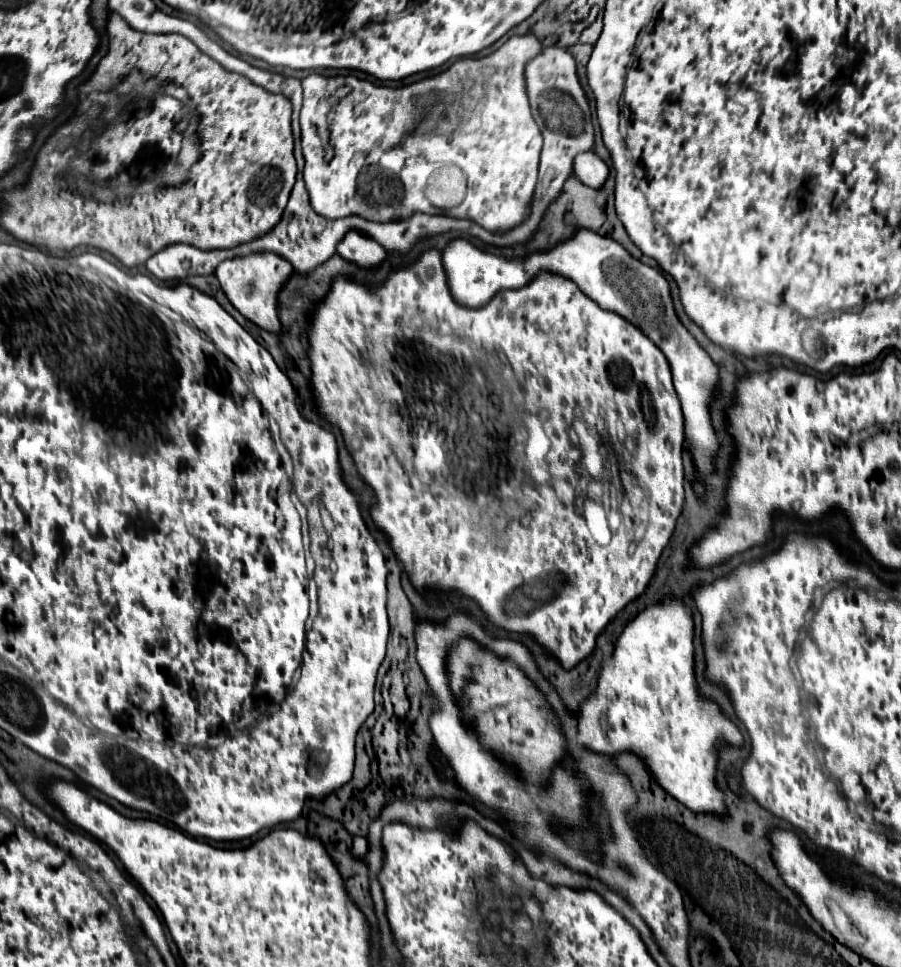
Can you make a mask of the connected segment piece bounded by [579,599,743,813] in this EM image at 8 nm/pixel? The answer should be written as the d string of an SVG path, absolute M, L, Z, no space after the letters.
M665 599L655 607L647 607L623 629L615 643L615 659L605 663L605 677L599 677L595 693L579 705L579 739L593 751L609 755L635 751L647 761L655 781L685 807L701 813L723 811L721 793L713 785L713 747L715 741L723 739L741 745L743 737L715 703L697 695L693 677L693 621L681 601Z

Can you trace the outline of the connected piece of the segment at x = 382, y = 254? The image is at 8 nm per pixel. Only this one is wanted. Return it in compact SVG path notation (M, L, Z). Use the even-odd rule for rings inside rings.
M349 231L345 235L345 239L337 245L337 253L341 253L341 257L345 257L345 261L349 261L365 271L377 269L379 263L383 263L387 259L387 251L381 249L381 245L377 241L361 235L359 231Z

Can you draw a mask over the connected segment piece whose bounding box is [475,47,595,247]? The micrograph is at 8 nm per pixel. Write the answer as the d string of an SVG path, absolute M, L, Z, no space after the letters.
M545 47L541 55L529 61L525 69L527 77L527 95L531 101L531 113L541 127L543 133L543 151L541 151L541 165L539 165L539 181L533 195L533 215L523 225L515 227L507 235L493 235L479 225L475 225L475 237L487 245L509 247L517 243L527 243L533 233L537 231L539 223L545 217L545 209L561 195L565 181L573 175L573 159L581 153L587 153L595 145L595 131L591 123L591 107L589 99L579 83L577 77L577 63L567 49L561 47Z

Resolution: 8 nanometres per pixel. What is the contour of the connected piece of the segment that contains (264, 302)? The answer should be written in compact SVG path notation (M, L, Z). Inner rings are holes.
M255 253L255 255L223 261L217 267L215 275L217 275L227 299L231 301L231 305L245 319L249 319L251 323L255 323L257 327L261 327L265 331L281 333L277 293L281 293L281 285L285 285L285 281L289 281L291 271L293 271L293 267L283 257L279 257L275 253Z

